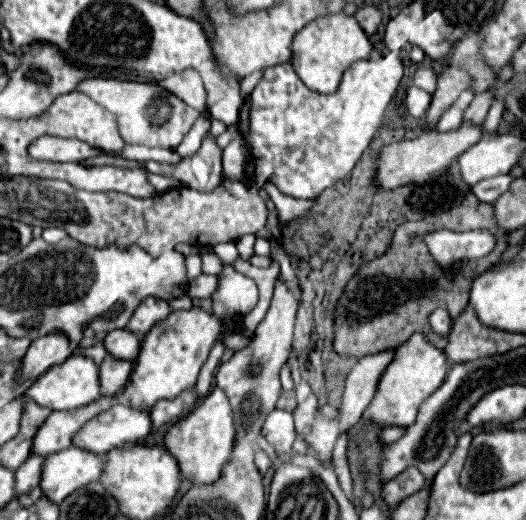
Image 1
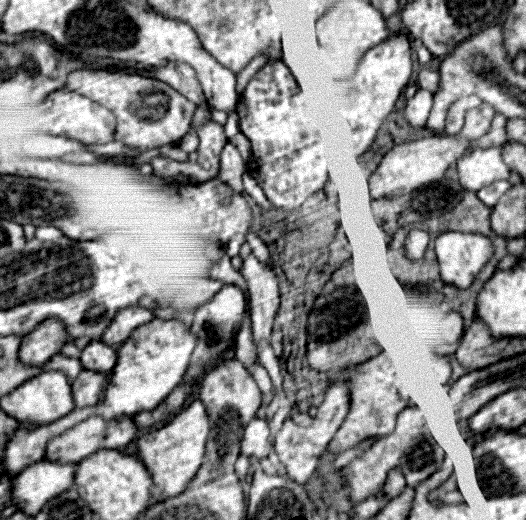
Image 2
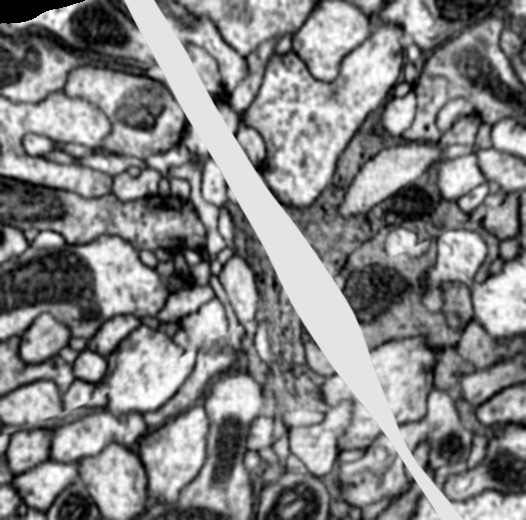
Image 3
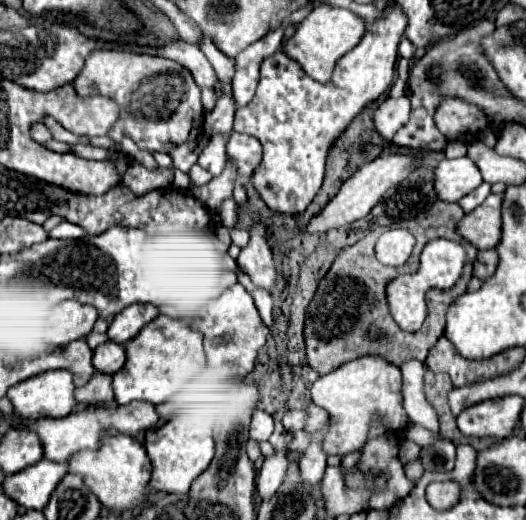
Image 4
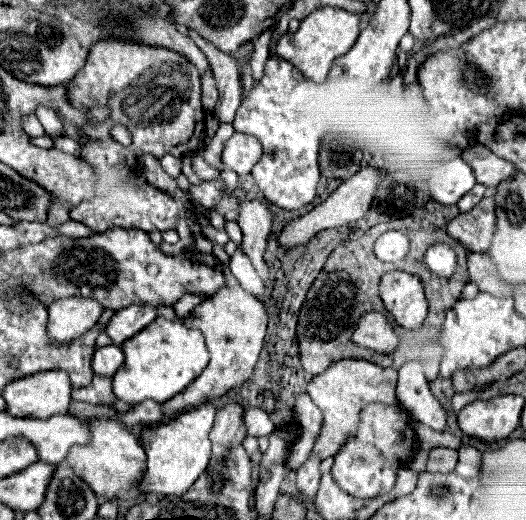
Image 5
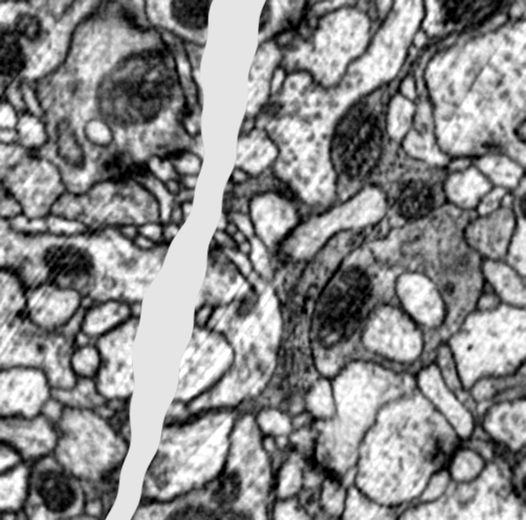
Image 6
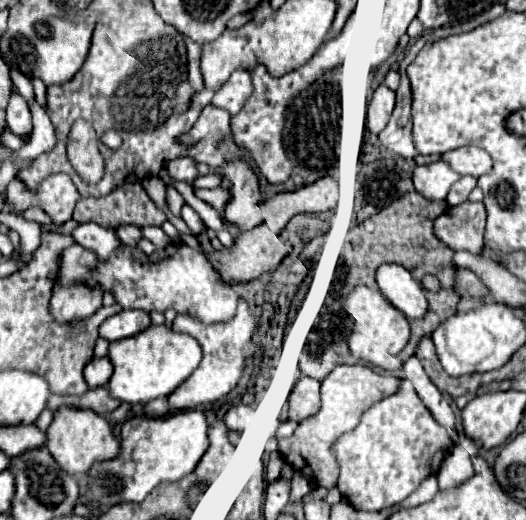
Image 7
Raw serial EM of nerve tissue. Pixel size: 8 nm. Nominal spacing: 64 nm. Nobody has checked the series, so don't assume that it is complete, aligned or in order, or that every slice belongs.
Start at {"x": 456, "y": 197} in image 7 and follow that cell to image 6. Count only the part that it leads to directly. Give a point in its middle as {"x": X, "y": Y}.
{"x": 491, "y": 202}

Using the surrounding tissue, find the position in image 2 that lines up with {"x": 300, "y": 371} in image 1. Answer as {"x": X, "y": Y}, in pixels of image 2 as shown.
{"x": 281, "y": 382}

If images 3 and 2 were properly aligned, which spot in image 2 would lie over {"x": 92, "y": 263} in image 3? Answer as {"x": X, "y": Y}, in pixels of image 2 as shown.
{"x": 99, "y": 256}

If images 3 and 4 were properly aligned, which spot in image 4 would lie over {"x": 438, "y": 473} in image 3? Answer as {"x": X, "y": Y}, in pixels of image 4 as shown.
{"x": 424, "y": 481}

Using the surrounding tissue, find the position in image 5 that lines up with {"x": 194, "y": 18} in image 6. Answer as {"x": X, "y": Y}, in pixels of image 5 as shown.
{"x": 219, "y": 22}

